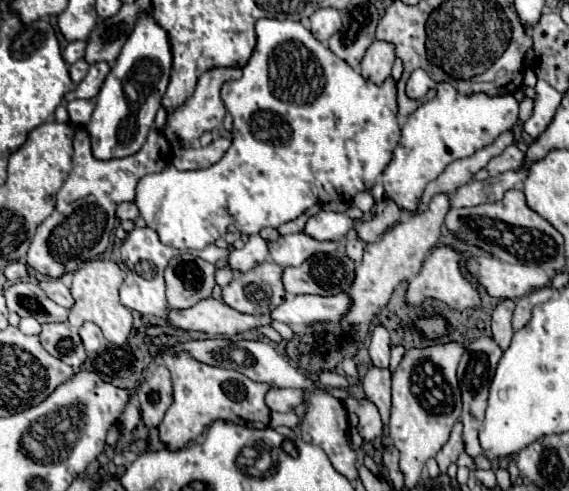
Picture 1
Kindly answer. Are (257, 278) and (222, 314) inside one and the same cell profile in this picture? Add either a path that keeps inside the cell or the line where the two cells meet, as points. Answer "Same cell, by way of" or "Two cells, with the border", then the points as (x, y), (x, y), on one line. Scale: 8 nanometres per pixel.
Two cells, with the border (223, 301), (228, 307), (232, 307), (232, 309), (240, 313), (248, 315), (271, 314)

